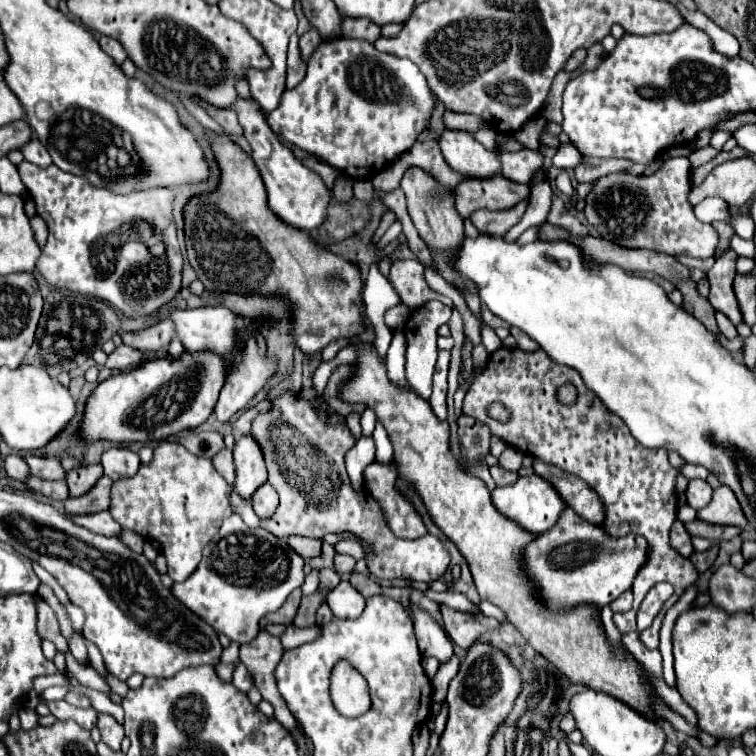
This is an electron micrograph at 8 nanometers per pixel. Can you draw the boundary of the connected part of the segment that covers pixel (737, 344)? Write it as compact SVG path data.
M723 335L718 337L720 344L729 350L729 352L735 354L736 352L743 350L744 339L741 336L737 336L734 340L729 341Z

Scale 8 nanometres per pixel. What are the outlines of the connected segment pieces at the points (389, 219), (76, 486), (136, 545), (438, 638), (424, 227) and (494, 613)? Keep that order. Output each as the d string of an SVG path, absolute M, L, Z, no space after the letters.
M388 210L382 217L379 227L372 238L372 242L377 243L381 239L383 234L387 231L389 226L391 226L391 224L393 224L393 222L395 222L396 220L397 219L395 214L391 212L391 210Z
M91 464L91 466L81 466L81 468L71 470L67 474L67 484L69 484L71 496L81 496L81 494L89 492L99 482L101 476L103 476L101 464Z
M121 530L119 532L119 540L123 540L127 546L131 546L131 550L135 550L135 552L141 552L143 542L145 542L139 534L135 534L131 530Z
M411 604L413 620L415 620L415 636L423 656L433 656L441 664L445 664L453 656L453 642L447 638L443 628L421 608Z
M411 166L407 168L407 172L403 174L403 180L401 180L401 190L405 192L407 196L407 206L409 206L409 216L421 236L421 240L427 244L427 248L431 250L431 256L437 264L437 270L439 274L451 282L453 286L457 286L459 290L465 290L465 292L471 292L471 294L477 294L477 288L471 280L467 278L461 278L457 268L455 268L455 256L459 252L459 248L463 246L463 240L465 240L465 232L463 232L463 218L459 218L459 214L455 214L455 208L453 208L453 196L445 194L443 190L439 190L437 182L427 174L423 172L421 168L417 166Z
M481 602L479 608L481 608L481 611L485 616L497 618L497 620L501 620L501 622L507 620L505 614L503 614L503 610L501 610L501 608L495 608L495 604L491 604L491 602Z

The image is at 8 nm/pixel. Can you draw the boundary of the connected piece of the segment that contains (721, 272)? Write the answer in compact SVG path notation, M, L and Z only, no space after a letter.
M727 250L715 260L715 266L707 272L707 280L711 284L709 292L709 302L717 312L723 312L733 324L741 322L739 306L735 302L735 294L731 290L733 278L735 278L735 260L737 254L735 250Z

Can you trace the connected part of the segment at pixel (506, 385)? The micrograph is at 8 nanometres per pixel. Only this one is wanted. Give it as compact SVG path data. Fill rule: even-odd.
M499 348L489 356L487 368L473 380L463 400L463 412L467 416L479 418L491 426L493 436L499 436L509 446L539 458L545 464L553 464L583 482L597 492L605 520L599 524L611 538L623 538L627 534L639 534L647 538L647 562L639 568L633 582L633 608L629 612L613 614L613 622L621 634L635 632L635 614L641 600L657 582L673 584L675 592L665 602L663 610L669 610L679 596L699 578L695 566L689 558L683 558L669 544L669 528L677 518L677 498L675 498L675 478L679 474L667 460L667 450L651 450L641 442L635 442L627 424L611 414L599 398L587 390L577 370L551 362L543 348L535 352L523 352L519 348ZM573 382L579 390L577 404L563 406L555 400L555 392L561 384ZM489 404L503 404L511 418L509 422L499 422L487 414Z

